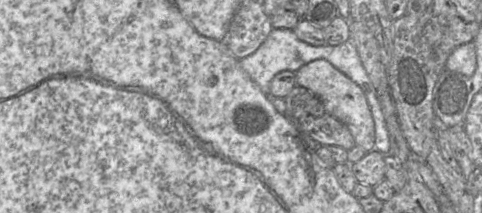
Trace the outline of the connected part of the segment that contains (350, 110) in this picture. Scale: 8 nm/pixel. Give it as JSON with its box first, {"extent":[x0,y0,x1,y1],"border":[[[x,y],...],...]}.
{"extent":[295,59,375,152],"border":[[[317,59],[303,65],[295,74],[296,85],[316,95],[326,112],[344,123],[352,134],[357,146],[366,152],[374,150],[375,125],[363,90],[344,73],[325,59]]]}

